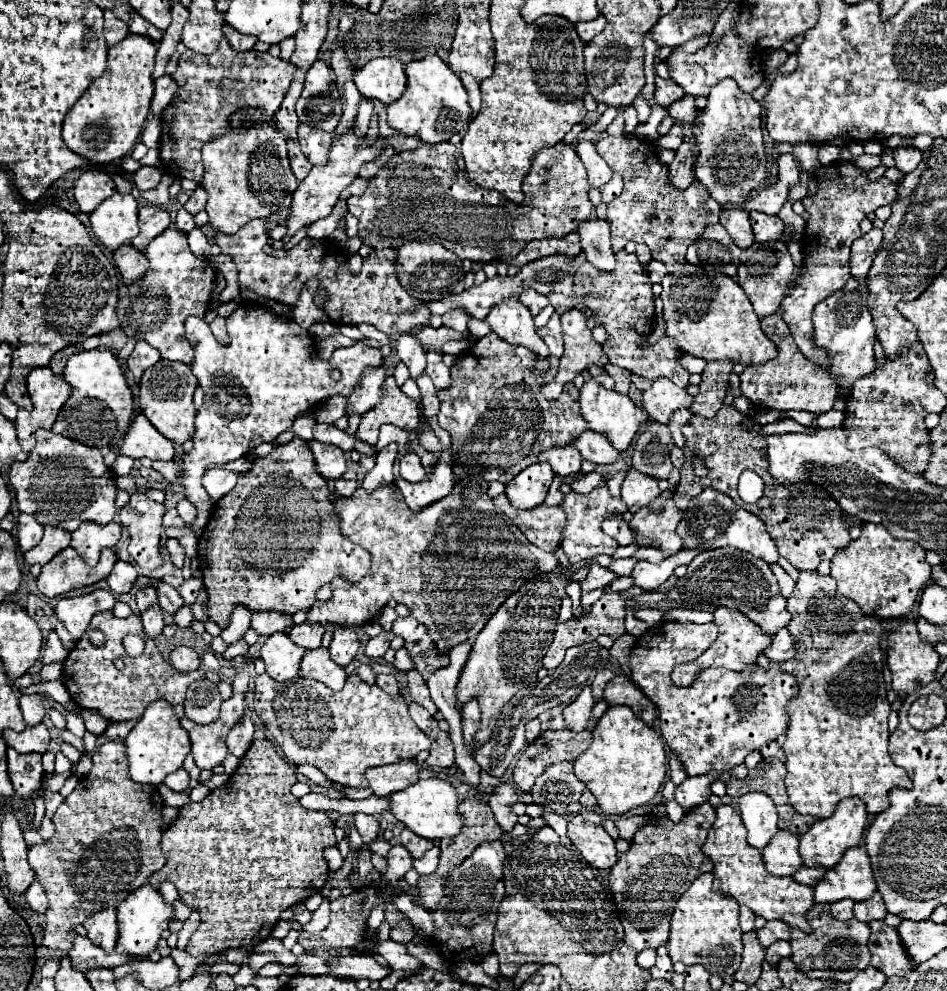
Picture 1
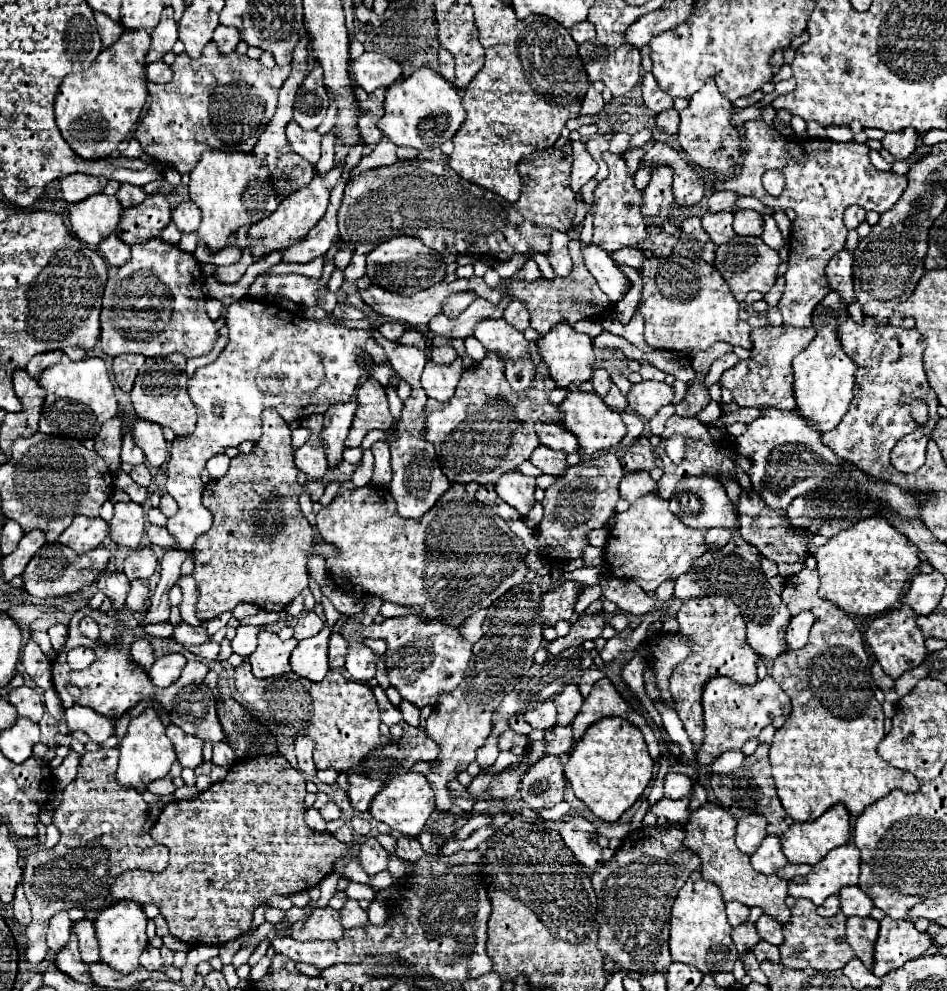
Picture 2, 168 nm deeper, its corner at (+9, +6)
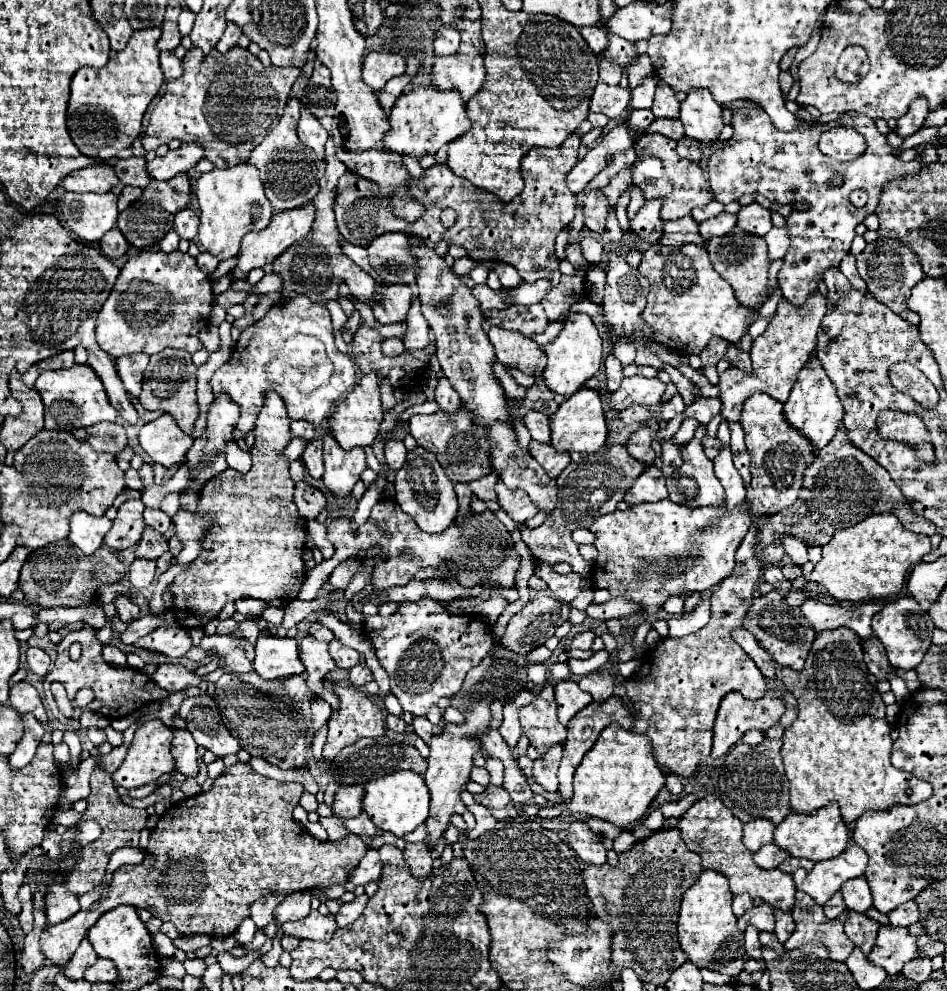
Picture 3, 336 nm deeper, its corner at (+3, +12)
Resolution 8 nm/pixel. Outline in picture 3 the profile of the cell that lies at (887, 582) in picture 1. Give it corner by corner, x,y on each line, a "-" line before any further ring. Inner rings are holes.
871,515
853,527
837,531
835,537
823,545
823,559
815,565
809,579
821,583
837,601
879,601
897,595
903,589
907,571
921,563
921,557
929,551
929,537
907,531
895,515

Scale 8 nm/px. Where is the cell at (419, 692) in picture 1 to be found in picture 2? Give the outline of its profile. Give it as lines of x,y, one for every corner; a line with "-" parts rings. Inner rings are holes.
403,701
403,703
401,703
401,713
403,713
403,719
405,719
409,725
419,727
419,717
421,717
421,711
413,709
407,701

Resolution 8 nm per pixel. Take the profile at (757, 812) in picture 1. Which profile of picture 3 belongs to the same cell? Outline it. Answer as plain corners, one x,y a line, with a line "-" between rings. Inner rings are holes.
753,819
743,829
743,845
755,853
759,847
773,841
775,825
769,819

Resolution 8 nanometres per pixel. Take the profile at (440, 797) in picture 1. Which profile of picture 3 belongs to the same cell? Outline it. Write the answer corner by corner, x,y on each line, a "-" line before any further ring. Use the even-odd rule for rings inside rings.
395,771
391,775
377,777
365,785
363,811
371,817
371,821
379,829
403,837
405,833
411,833
421,823
425,823
429,815
429,801
431,801
431,793
427,791
427,783
423,775
413,771

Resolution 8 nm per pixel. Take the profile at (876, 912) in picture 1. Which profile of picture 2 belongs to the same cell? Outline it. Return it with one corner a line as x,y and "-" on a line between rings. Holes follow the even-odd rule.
843,887
839,891
839,901
841,901
841,911
845,917
869,917
871,909
873,909
873,901
869,901
869,897
865,897
865,893
861,893
861,889
855,887

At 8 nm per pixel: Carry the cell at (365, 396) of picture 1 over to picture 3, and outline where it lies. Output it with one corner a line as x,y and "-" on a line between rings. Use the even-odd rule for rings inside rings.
325,431
323,433
323,455
325,455
325,475
323,475
325,487
337,497
349,495
361,471
367,469
363,449
355,447
347,451
339,447
339,443
329,431

